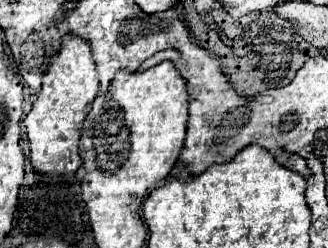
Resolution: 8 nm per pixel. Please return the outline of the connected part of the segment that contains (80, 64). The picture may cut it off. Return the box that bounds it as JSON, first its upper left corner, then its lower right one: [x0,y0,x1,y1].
[24,34,100,174]

